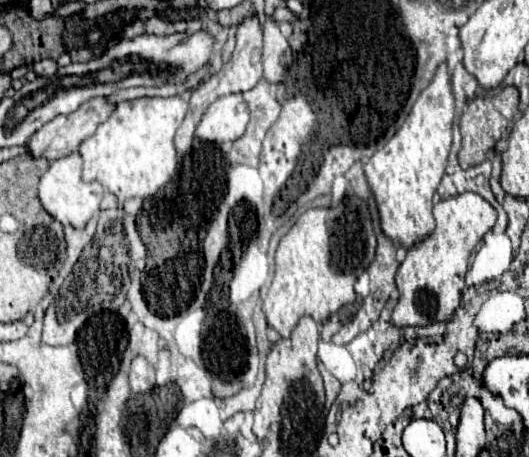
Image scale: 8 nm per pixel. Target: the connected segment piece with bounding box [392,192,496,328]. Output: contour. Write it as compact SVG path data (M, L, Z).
M466 192L440 200L434 206L436 228L430 238L412 246L396 272L400 300L392 312L392 326L430 326L432 322L448 322L460 306L468 260L476 244L492 230L496 210L478 194Z

